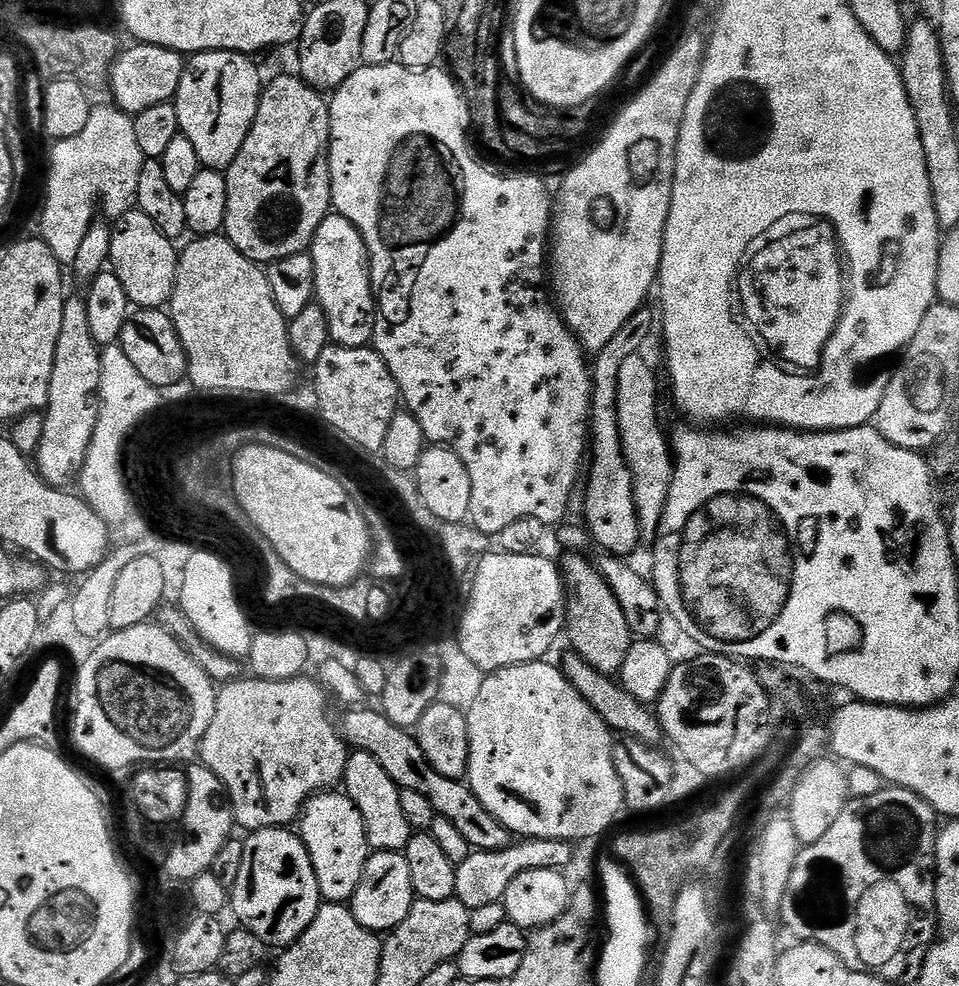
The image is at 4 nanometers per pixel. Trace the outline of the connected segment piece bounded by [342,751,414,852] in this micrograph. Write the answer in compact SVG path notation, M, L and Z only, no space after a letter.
M353 751L346 762L342 781L343 791L358 806L362 822L366 826L366 838L372 852L403 852L414 834L410 822L402 815L400 787L382 770L382 766L370 754Z

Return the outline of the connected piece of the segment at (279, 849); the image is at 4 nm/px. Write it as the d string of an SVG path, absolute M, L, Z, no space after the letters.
M257 828L252 837L244 840L242 866L238 869L238 882L230 889L230 912L237 916L239 927L250 930L269 949L283 950L294 943L314 922L322 903L318 878L310 862L310 854L295 831L283 828Z

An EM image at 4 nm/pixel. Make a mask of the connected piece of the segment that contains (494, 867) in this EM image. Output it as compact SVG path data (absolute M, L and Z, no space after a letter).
M520 838L509 848L493 852L474 850L466 862L456 865L454 899L470 910L478 906L490 906L490 902L501 902L506 894L506 886L510 886L518 874L526 874L526 870L563 870L570 863L572 851L573 845L569 841L546 838Z

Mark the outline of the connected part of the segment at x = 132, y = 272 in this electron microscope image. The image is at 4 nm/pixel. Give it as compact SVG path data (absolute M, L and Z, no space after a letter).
M133 210L115 217L111 225L112 237L110 238L110 271L116 275L118 282L122 282L122 290L126 292L129 305L137 309L158 308L163 309L172 299L174 278L176 277L176 262L178 248L173 241L166 238L166 234L158 231L158 226L146 218L139 210Z

